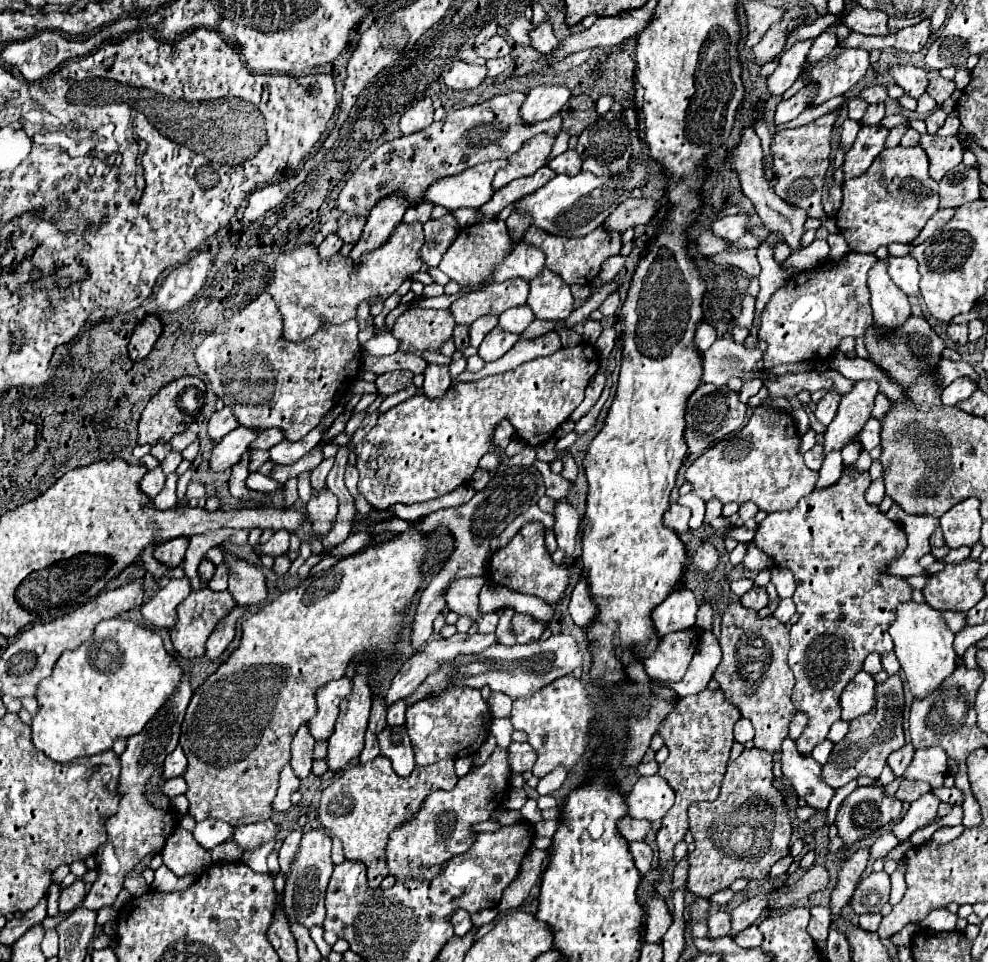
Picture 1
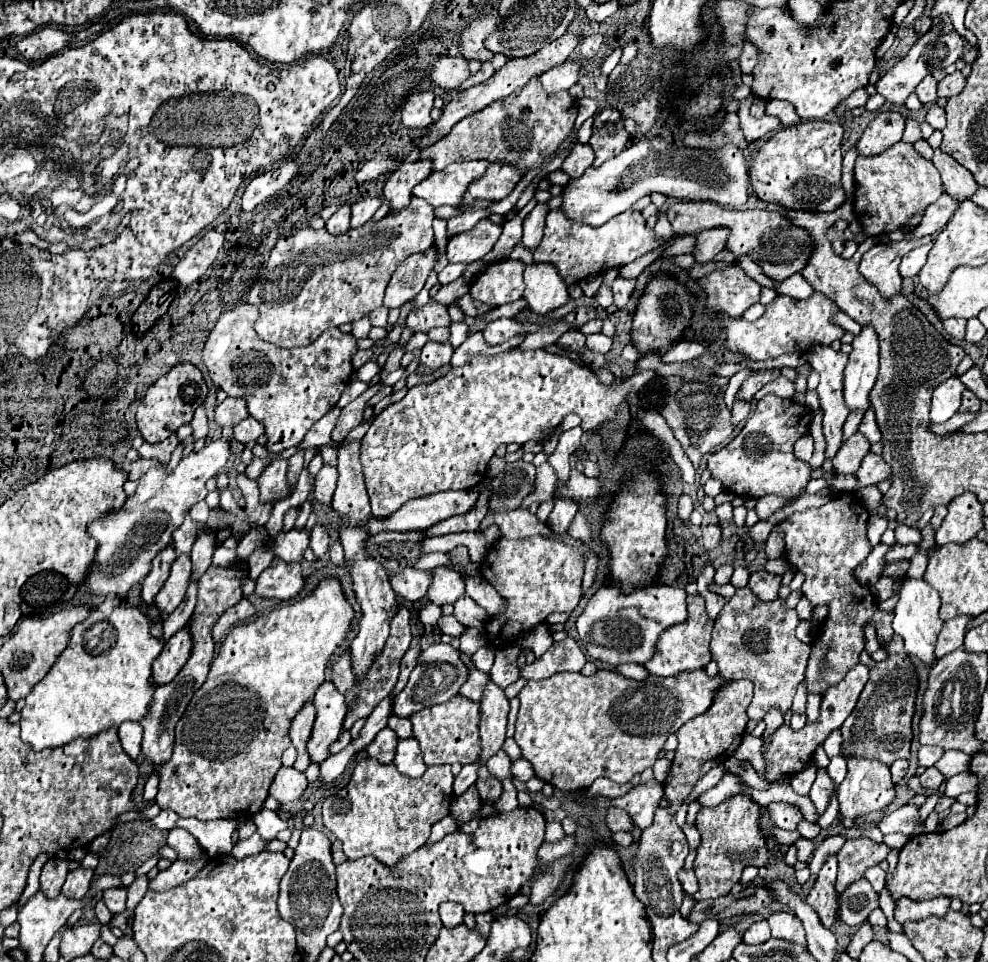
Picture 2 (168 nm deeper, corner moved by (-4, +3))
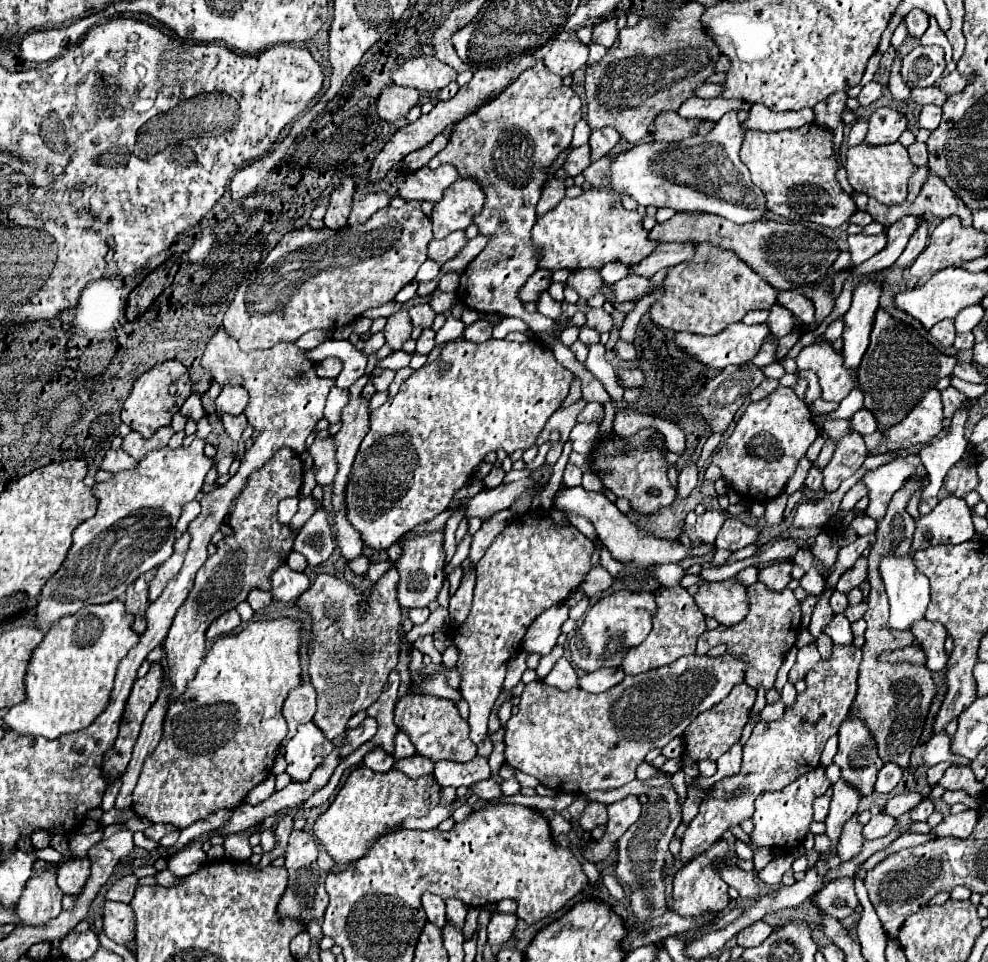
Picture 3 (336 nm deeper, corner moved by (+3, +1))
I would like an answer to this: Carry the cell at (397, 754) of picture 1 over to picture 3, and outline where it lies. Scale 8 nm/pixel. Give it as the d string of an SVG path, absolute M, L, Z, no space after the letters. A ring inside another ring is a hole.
M413 755L409 759L399 759L395 763L395 769L403 771L411 779L419 779L423 775L433 773L433 767L435 767L435 763L431 759L427 759L427 757L423 757L423 755Z

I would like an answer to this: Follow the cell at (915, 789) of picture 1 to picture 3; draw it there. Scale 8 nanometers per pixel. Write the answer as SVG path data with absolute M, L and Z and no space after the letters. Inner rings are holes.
M943 761L943 763L935 765L935 767L929 767L929 771L927 771L929 783L931 783L931 785L937 785L937 783L939 783L939 779L943 777L943 773L945 773L951 765L959 765L959 763L955 763L955 761Z

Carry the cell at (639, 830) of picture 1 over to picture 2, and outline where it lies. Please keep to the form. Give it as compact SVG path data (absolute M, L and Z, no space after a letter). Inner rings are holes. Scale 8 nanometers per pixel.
M612 807L608 811L606 823L608 823L608 827L610 827L612 833L618 833L618 831L628 831L630 833L630 831L634 831L634 823L632 823L630 815L626 815L626 811L616 809L616 807Z

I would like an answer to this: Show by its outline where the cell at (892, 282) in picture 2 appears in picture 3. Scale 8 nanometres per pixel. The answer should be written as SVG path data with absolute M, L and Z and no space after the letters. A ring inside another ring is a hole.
M885 233L879 235L849 235L849 253L851 253L851 263L859 265L863 261L867 261L869 257L873 257L875 253L879 253L885 247L887 239Z

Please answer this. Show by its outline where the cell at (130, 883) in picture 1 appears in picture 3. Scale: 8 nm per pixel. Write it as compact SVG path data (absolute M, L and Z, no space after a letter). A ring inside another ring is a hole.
M55 869L33 873L17 903L17 915L23 925L43 925L61 913L63 891L57 885Z

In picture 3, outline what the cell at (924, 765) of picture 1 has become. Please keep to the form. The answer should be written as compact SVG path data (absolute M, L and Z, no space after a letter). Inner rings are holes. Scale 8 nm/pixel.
M947 731L937 733L937 735L931 737L931 741L929 741L927 747L925 747L923 759L925 759L927 765L937 765L937 763L947 760L953 760L960 765L970 764L970 761L966 757L949 753L949 735L947 735Z

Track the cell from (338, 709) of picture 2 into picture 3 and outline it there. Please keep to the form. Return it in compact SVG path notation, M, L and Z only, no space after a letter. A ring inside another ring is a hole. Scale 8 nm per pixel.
M309 721L299 725L295 737L287 741L287 769L291 781L309 781L313 769L333 751L333 743L325 739L319 727Z

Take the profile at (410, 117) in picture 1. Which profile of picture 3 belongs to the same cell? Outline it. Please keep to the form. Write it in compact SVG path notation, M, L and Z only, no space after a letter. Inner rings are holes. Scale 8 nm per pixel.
M389 85L377 97L377 115L383 121L397 121L403 119L411 107L417 105L419 91L399 85Z

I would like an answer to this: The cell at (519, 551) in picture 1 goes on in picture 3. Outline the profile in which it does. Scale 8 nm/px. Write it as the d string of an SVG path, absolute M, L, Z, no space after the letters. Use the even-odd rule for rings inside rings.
M525 513L511 519L477 563L471 611L453 631L453 645L459 651L459 691L469 703L473 743L487 735L487 721L503 689L507 663L519 653L525 631L543 611L563 603L583 583L591 569L593 549L593 541L571 523L559 525L549 515Z

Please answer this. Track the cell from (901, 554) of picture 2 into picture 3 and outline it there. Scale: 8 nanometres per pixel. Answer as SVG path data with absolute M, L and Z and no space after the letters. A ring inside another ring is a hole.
M861 556L854 566L846 571L836 584L836 590L848 594L853 588L858 587L868 577L868 559Z

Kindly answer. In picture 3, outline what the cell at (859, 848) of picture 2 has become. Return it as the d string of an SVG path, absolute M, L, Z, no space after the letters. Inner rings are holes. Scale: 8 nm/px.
M857 813L853 817L849 817L849 821L843 825L839 843L837 843L837 855L841 861L849 861L851 857L855 857L861 851L863 845L863 835L861 835L863 825L857 819Z

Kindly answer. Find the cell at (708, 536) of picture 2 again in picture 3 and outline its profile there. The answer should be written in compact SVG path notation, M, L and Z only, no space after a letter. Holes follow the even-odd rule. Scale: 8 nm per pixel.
M707 509L703 515L699 515L695 523L695 533L699 541L713 545L723 521L725 521L725 513L719 509Z

